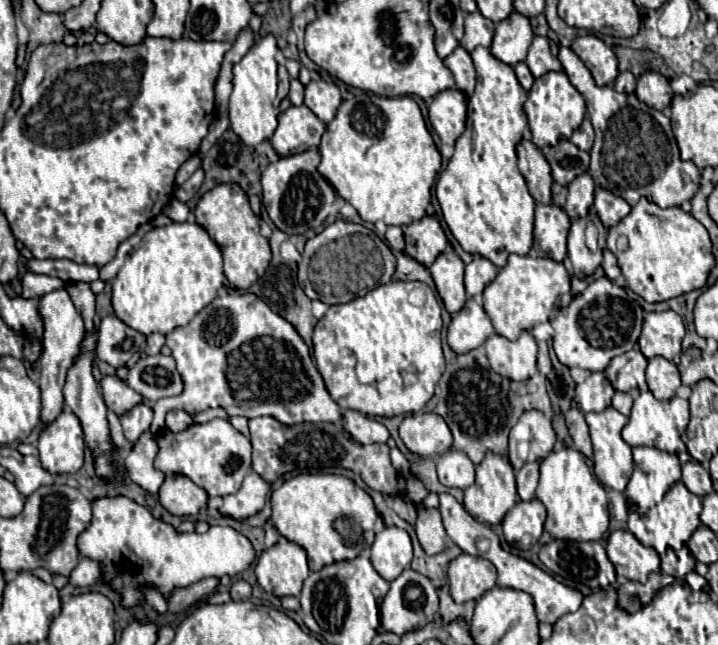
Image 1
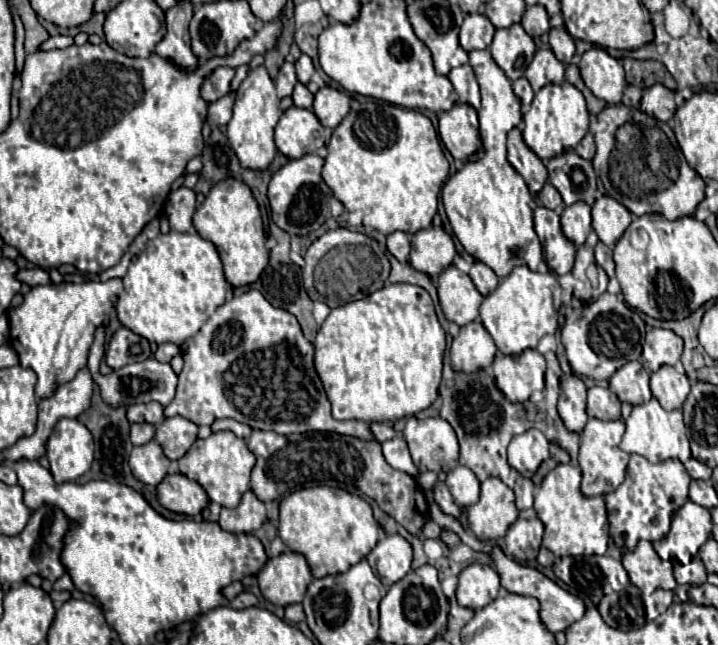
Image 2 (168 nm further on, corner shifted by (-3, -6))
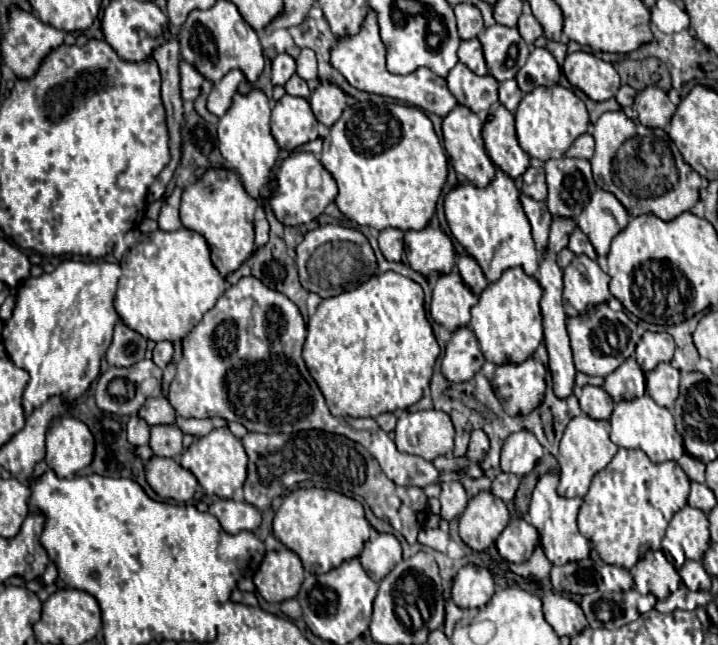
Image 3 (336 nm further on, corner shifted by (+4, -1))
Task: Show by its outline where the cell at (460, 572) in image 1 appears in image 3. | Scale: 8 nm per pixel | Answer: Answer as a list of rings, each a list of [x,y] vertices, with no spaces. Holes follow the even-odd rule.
[[[463,566],[453,580],[453,602],[459,608],[481,608],[495,592],[495,582],[485,566]]]

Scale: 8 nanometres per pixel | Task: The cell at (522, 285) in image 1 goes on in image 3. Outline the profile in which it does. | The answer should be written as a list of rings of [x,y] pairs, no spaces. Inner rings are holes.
[[[509,268],[503,276],[489,284],[477,306],[471,308],[471,330],[475,332],[485,360],[493,364],[521,364],[543,342],[543,318],[541,318],[541,286],[535,278],[527,276],[521,268]]]

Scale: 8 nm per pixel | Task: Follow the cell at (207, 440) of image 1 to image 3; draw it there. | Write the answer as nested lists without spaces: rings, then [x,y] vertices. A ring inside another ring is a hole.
[[[215,428],[207,436],[195,440],[181,456],[181,466],[191,470],[201,488],[207,494],[219,496],[219,498],[231,498],[233,492],[243,486],[247,478],[247,454],[239,438],[231,434],[229,428]]]

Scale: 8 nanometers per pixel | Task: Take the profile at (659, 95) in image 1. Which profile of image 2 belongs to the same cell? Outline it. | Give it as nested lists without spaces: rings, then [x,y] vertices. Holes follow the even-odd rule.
[[[656,83],[656,85],[648,87],[648,89],[644,89],[640,109],[644,113],[656,117],[658,121],[668,121],[676,113],[674,93],[668,87],[664,87],[662,83]]]

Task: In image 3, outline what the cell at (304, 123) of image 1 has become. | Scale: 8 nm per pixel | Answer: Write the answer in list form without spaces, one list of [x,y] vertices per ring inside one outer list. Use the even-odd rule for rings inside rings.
[[[285,94],[271,112],[271,132],[279,148],[295,150],[317,138],[317,126],[311,106],[305,98]]]

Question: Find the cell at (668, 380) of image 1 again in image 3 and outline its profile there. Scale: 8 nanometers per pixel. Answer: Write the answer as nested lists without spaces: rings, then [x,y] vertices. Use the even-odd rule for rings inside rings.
[[[659,364],[655,370],[645,374],[649,396],[665,408],[671,408],[679,396],[679,370],[671,364]]]

